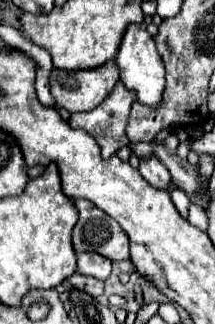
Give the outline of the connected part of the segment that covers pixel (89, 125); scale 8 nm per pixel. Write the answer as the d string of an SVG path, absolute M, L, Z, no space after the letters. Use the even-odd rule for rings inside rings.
M119 81L97 109L73 113L68 122L74 129L85 129L89 135L93 135L101 147L101 157L109 159L121 147L129 145L125 127L133 101L135 91L123 87Z

